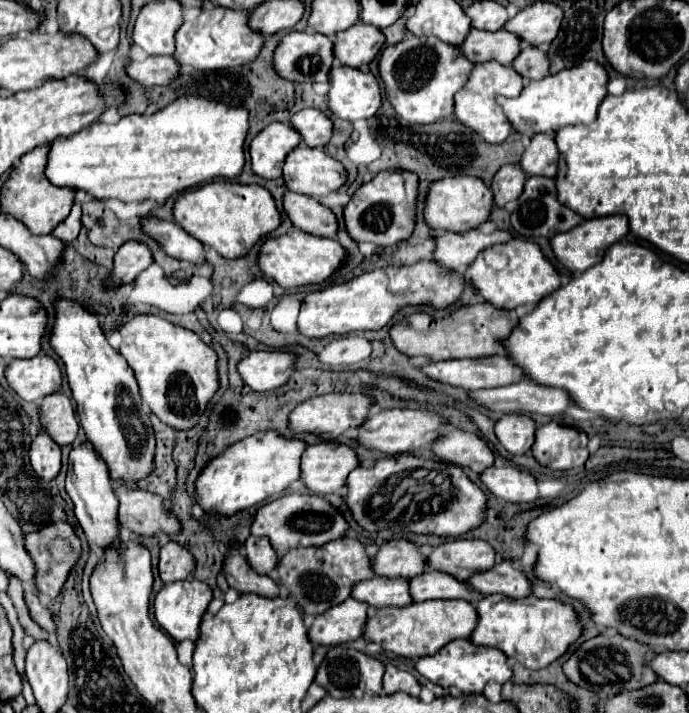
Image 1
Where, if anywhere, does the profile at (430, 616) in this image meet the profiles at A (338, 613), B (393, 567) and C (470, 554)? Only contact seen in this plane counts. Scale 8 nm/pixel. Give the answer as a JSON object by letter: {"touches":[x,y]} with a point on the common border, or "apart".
{"A":{"touches":[363,622]},"B":"apart","C":"apart"}

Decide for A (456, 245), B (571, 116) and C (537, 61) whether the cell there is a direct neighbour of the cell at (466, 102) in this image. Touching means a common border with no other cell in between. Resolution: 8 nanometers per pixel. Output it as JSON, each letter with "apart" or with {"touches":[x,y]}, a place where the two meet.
{"A":"apart","B":{"touches":[502,108]},"C":{"touches":[517,73]}}

